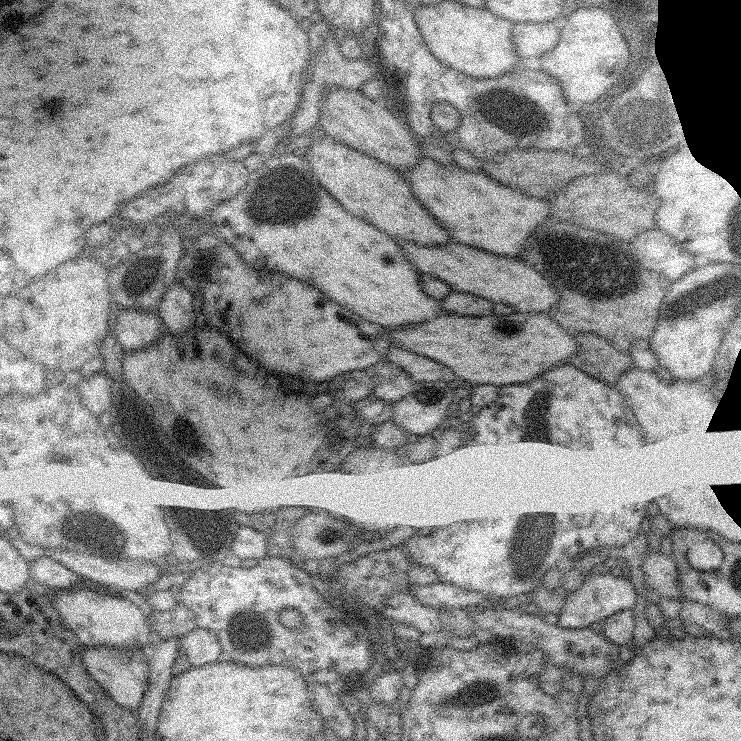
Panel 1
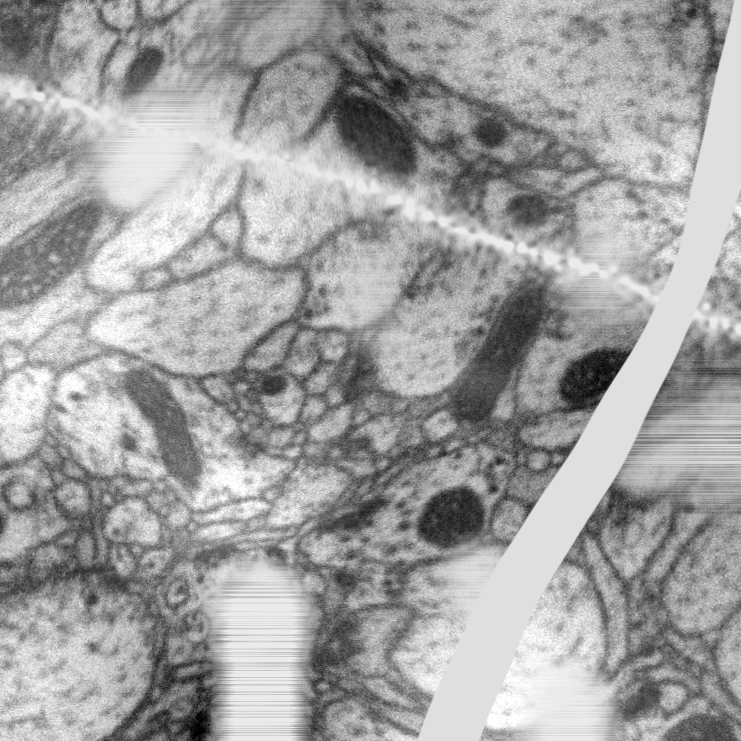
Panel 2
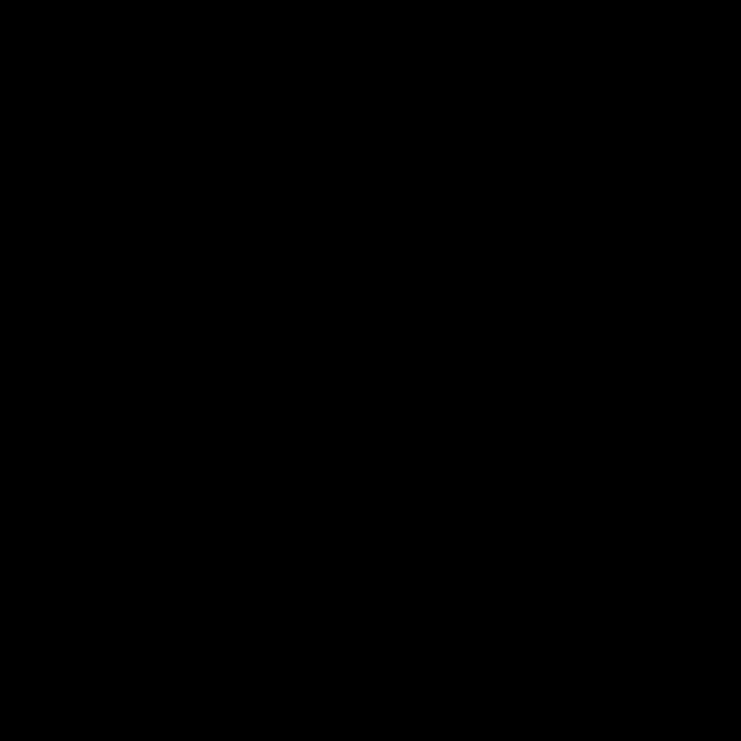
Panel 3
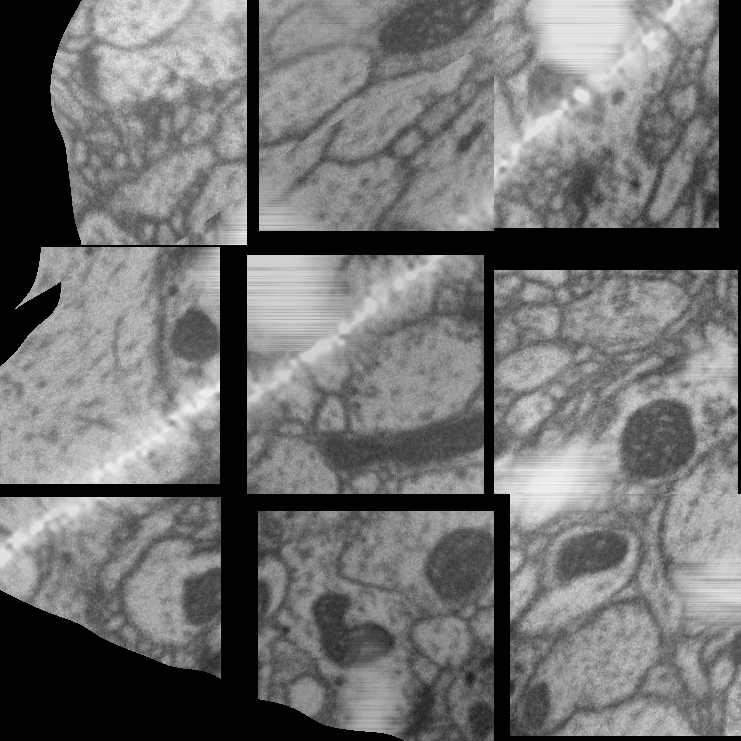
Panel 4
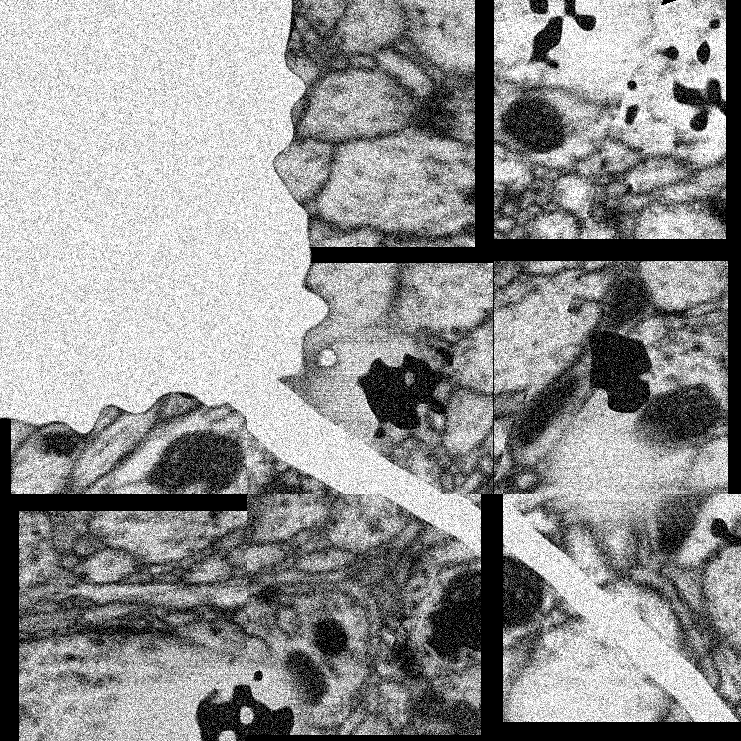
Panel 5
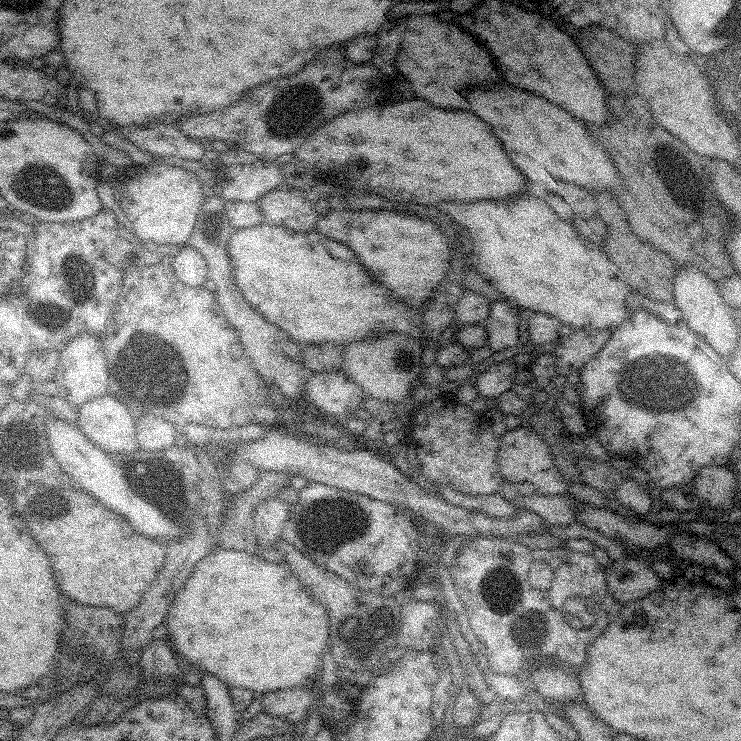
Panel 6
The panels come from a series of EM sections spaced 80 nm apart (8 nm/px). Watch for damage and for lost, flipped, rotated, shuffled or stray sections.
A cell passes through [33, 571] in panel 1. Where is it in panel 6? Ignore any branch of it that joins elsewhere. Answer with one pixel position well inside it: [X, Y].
[151, 433]

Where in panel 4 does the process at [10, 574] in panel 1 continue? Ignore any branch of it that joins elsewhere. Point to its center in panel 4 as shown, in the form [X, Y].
[448, 641]

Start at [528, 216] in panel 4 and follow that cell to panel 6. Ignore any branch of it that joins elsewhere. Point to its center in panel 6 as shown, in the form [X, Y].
[494, 382]

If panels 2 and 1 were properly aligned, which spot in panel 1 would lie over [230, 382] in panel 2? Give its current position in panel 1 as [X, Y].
[470, 387]

